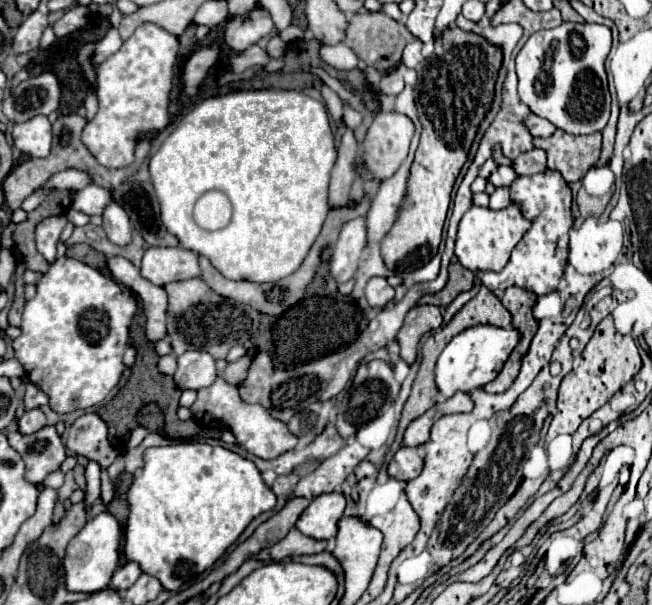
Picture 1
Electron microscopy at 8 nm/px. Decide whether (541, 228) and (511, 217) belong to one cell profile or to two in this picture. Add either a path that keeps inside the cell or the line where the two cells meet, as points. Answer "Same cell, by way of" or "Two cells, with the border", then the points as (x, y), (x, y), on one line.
Two cells, with the border (500, 271), (508, 263), (511, 252), (520, 242), (524, 233), (532, 227), (532, 220), (522, 213), (517, 203), (511, 202)

